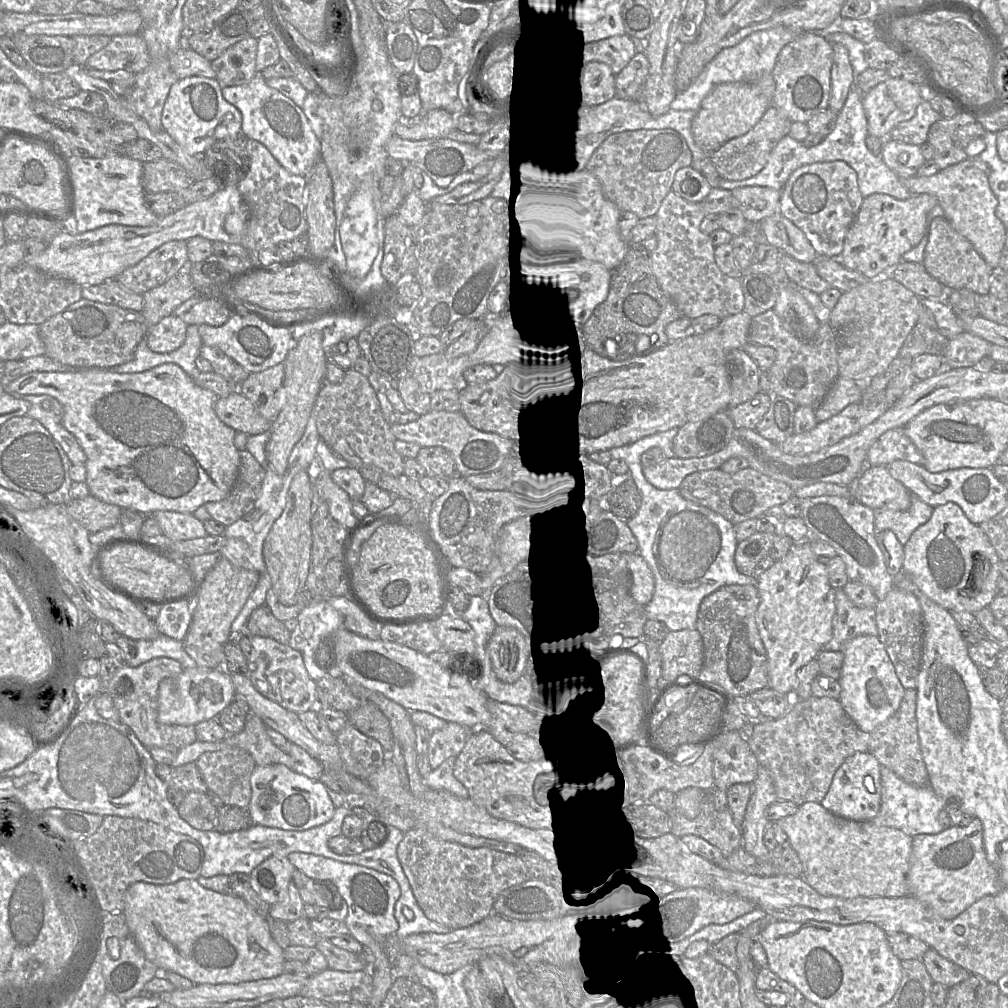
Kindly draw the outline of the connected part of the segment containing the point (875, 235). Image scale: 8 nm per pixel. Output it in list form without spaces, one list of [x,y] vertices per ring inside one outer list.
[[[880,193],[865,197],[846,234],[839,262],[868,280],[890,275],[902,256],[922,240],[927,215],[936,205],[938,200],[929,194],[911,195],[906,200]]]

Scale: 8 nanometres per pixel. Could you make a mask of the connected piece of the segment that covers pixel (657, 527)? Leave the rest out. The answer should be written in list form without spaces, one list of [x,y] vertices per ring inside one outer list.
[[[672,428],[656,433],[638,441],[611,449],[613,459],[623,459],[629,467],[629,477],[635,482],[640,494],[641,505],[637,513],[627,520],[627,524],[638,541],[638,553],[645,559],[650,567],[654,580],[655,590],[650,602],[644,610],[647,619],[662,621],[671,631],[682,629],[697,629],[699,607],[702,600],[717,589],[725,585],[755,584],[755,579],[739,572],[735,564],[735,551],[737,539],[734,525],[717,512],[697,505],[683,498],[678,489],[661,490],[650,484],[644,474],[641,464],[641,455],[653,447],[659,447],[666,458],[673,458],[673,439],[679,428]]]

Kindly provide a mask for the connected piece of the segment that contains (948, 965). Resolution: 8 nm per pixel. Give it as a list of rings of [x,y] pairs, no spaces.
[[[932,948],[926,951],[921,961],[933,982],[940,983],[947,988],[961,983],[971,975],[968,970],[943,958]]]

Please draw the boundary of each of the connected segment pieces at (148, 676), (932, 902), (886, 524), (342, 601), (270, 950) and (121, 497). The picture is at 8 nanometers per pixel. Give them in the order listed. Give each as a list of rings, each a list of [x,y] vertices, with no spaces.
[[[156,657],[137,667],[130,667],[125,662],[125,665],[119,665],[108,682],[101,681],[101,693],[107,693],[112,698],[120,722],[126,724],[146,748],[173,745],[180,749],[197,741],[193,725],[165,725],[158,721],[158,685],[162,679],[176,677],[181,672],[182,666],[179,661],[167,657]]]
[[[973,818],[965,827],[952,826],[938,834],[913,836],[907,883],[911,896],[947,920],[957,917],[979,899],[996,895],[1001,885],[998,870],[986,856],[982,822]]]
[[[911,495],[911,505],[905,511],[874,510],[874,532],[891,530],[904,547],[911,534],[930,519],[932,512],[932,506]]]
[[[346,596],[329,597],[328,602],[343,617],[343,627],[370,640],[379,640],[382,626],[371,622]]]
[[[182,879],[173,884],[155,885],[147,882],[135,882],[125,892],[125,909],[123,914],[134,939],[145,957],[156,965],[160,971],[175,972],[194,984],[238,984],[241,982],[269,979],[283,974],[286,961],[284,949],[272,938],[267,919],[261,917],[245,900],[231,894],[221,894],[200,885],[198,880]]]
[[[166,363],[144,372],[132,374],[116,373],[113,370],[102,368],[89,368],[70,372],[31,372],[15,379],[4,390],[8,393],[22,395],[47,394],[53,396],[62,404],[64,409],[63,425],[75,436],[87,456],[85,462],[87,470],[85,482],[90,494],[103,502],[117,505],[122,509],[135,510],[144,515],[149,515],[158,510],[193,513],[198,507],[207,502],[224,499],[230,493],[237,480],[240,451],[234,445],[236,431],[225,425],[217,417],[214,406],[218,396],[212,391],[196,385],[194,380],[176,364]]]

